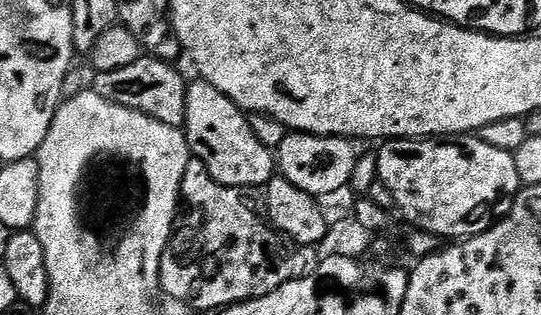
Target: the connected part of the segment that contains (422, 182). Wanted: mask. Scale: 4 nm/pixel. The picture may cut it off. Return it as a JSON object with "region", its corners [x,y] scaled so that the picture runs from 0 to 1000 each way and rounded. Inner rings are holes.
{"region":[[[856,425],[830,438],[730,438],[712,448],[701,470],[706,473],[697,473],[695,483],[699,498],[699,568],[706,571],[710,587],[717,590],[717,600],[725,610],[725,629],[728,632],[734,670],[743,670],[745,692],[750,695],[754,708],[765,711],[758,717],[782,737],[795,737],[811,756],[823,756],[823,749],[839,749],[832,756],[867,756],[884,746],[887,733],[887,714],[884,714],[884,708],[896,692],[898,670],[902,670],[926,622],[948,629],[957,619],[961,600],[967,594],[961,552],[954,552],[950,486],[917,476],[911,463],[902,463],[882,425]]]}

